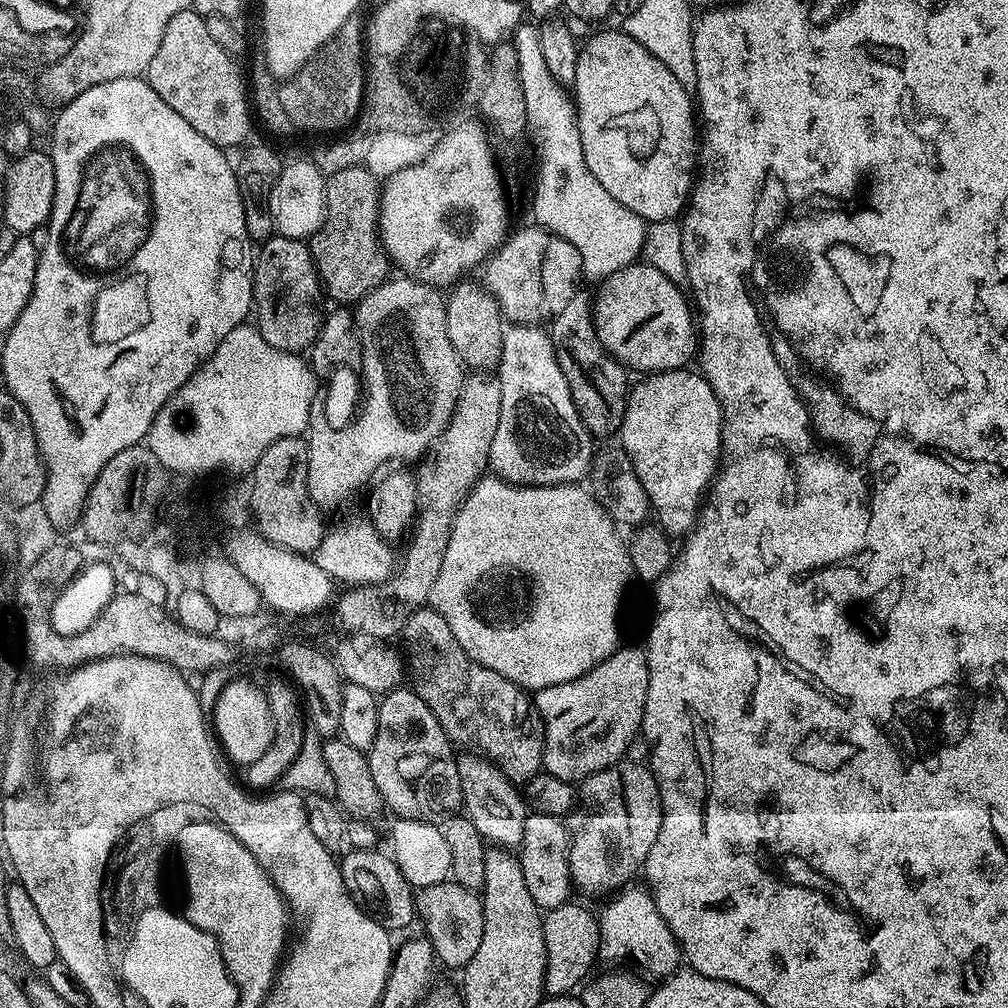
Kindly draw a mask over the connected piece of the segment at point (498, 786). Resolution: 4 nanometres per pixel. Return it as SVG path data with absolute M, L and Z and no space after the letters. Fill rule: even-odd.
M480 758L464 759L461 759L457 766L461 778L463 815L473 824L484 842L504 850L519 849L524 823L530 815L529 809L524 809L525 797L518 791L517 785L500 773L499 768L491 766Z

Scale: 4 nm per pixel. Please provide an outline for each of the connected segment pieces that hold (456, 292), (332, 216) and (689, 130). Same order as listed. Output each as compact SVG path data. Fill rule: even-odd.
M469 278L461 279L451 285L447 293L444 309L446 310L446 330L450 334L450 346L454 346L461 361L472 370L492 370L499 365L505 321L502 319L500 304L496 297L484 287Z
M364 166L327 177L321 228L310 237L312 260L323 291L340 306L352 306L389 279L390 259L380 236L381 181Z
M623 30L600 32L597 36L590 37L585 44L583 41L579 54L574 85L574 91L576 91L574 111L576 125L582 138L582 154L590 174L594 174L594 178L598 178L598 182L602 182L602 187L609 192L610 198L618 198L618 202L622 202L622 206L626 206L626 210L634 210L634 214L641 216L645 222L677 219L685 211L690 199L694 173L698 168L698 120L694 115L694 100L689 89L685 88L682 82L678 82L678 78L674 78L674 74L670 74L670 70L666 70L666 66L662 66L662 62L658 62L658 58L654 58L654 54L650 54L650 50L646 50L646 46L634 42L634 38L630 38Z

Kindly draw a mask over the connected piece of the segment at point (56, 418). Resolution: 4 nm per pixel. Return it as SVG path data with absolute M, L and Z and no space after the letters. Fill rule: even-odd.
M127 76L127 77L126 77L126 78L114 78L114 82L102 82L102 83L101 83L101 84L99 84L99 85L98 85L98 86L90 86L90 90L86 90L86 91L85 91L85 92L83 92L83 93L82 93L82 94L78 94L78 98L74 98L74 99L73 99L73 100L70 100L70 101L68 101L68 103L67 103L67 104L65 104L65 105L63 105L63 107L61 107L61 108L60 108L60 109L59 109L59 111L57 111L57 112L56 112L56 113L55 113L55 119L56 119L56 125L57 125L57 126L62 126L62 128L74 128L74 130L76 130L76 134L82 134L82 136L84 136L84 138L86 138L86 140L94 140L94 142L96 142L96 143L104 143L104 144L108 144L108 146L106 146L106 150L100 150L100 148L98 148L98 158L102 158L102 156L104 156L104 154L108 154L108 160L110 160L110 162L114 162L114 164L116 164L116 166L118 166L118 176L120 176L120 178L122 178L122 180L124 180L124 186L122 186L122 182L120 182L120 180L116 180L116 178L114 178L114 180L112 180L112 174L110 174L110 176L100 176L100 174L98 174L98 178L96 178L96 180L94 180L94 182L88 182L88 184L86 184L86 186L84 186L84 182L86 182L86 178L88 178L88 174L90 174L90 172L92 172L92 170L54 170L54 178L55 178L55 179L56 179L56 181L55 181L55 182L54 182L54 202L53 202L53 203L52 203L52 213L50 213L50 215L48 215L48 222L47 222L47 225L46 225L46 233L47 233L47 232L48 232L48 237L46 237L46 238L45 238L45 240L44 240L44 241L43 241L43 240L42 240L42 247L43 247L43 248L44 248L44 249L46 249L46 251L47 251L47 255L40 255L40 261L39 261L39 262L38 262L38 270L37 270L37 271L36 271L36 277L35 277L35 278L34 278L34 290L33 290L33 291L32 291L32 297L31 297L31 298L29 298L29 299L28 299L28 301L27 301L27 302L26 302L26 306L25 306L25 307L24 307L24 309L23 309L23 310L22 310L22 314L18 314L18 318L17 318L17 319L16 319L16 321L15 321L15 322L14 322L14 326L13 326L13 327L12 327L12 329L11 329L11 330L10 330L10 331L8 331L8 333L6 333L6 335L5 335L5 336L4 336L4 337L3 337L3 340L4 340L4 380L5 380L5 382L6 382L6 383L8 383L8 384L5 384L5 385L6 385L6 388L7 388L7 391L9 391L9 392L11 392L11 393L12 393L12 395L14 395L14 396L16 396L16 397L17 397L17 398L18 398L18 402L22 402L22 406L23 406L23 407L24 407L24 409L25 409L25 410L27 410L27 412L28 412L28 413L29 413L29 414L30 414L30 420L31 420L31 422L32 422L32 423L33 423L33 424L34 424L34 431L35 431L35 433L37 433L37 434L39 434L39 435L40 435L40 440L41 440L41 441L42 441L42 444L43 444L43 445L44 445L44 447L46 447L46 448L47 448L47 449L48 449L48 450L50 450L50 452L51 452L51 456L52 456L52 458L53 458L53 459L54 459L54 460L55 460L55 462L54 462L54 469L53 469L53 480L52 480L52 484L51 484L51 486L50 486L50 487L49 487L49 513L50 513L50 514L51 514L51 515L53 515L53 516L56 516L56 517L58 517L58 518L59 518L59 519L63 519L63 516L68 516L68 515L70 515L70 514L74 514L74 513L76 513L76 507L77 507L77 506L79 506L79 505L83 505L83 503L84 503L84 499L85 499L85 497L87 497L87 496L88 496L88 491L89 491L89 489L91 489L91 488L92 488L92 483L93 483L93 481L95 481L95 480L96 480L96 478L97 478L97 476L98 476L98 474L99 474L99 473L100 473L100 471L101 471L101 470L102 470L102 466L106 466L106 462L110 462L110 458L114 458L114 454L118 454L118 453L119 453L119 452L121 452L121 451L122 451L122 450L126 450L126 449L127 449L127 448L134 448L134 447L137 447L137 445L139 445L139 444L140 444L140 443L141 443L141 441L143 441L143 440L144 440L144 439L145 439L145 437L147 437L147 434L148 434L148 431L149 431L149 430L150 430L150 426L151 426L151 425L152 425L152 423L153 423L153 422L154 422L154 418L155 418L155 417L156 417L156 415L157 415L157 414L158 414L158 410L162 410L162 406L163 406L163 405L164 405L164 404L165 404L165 402L167 402L167 401L168 401L168 399L170 399L170 397L171 397L171 396L173 396L173 394L175 394L175 392L177 392L177 391L178 391L178 389L179 389L179 388L181 388L181 386L183 386L183 384L185 384L185 382L187 382L187 381L188 381L188 380L189 380L189 378L190 378L190 377L191 377L191 376L192 376L192 375L194 375L194 374L195 374L195 372L197 372L197 371L198 371L198 369L199 369L199 368L200 368L200 366L201 366L201 365L202 365L202 364L205 364L205 363L206 363L206 362L207 362L207 360L208 360L208 359L209 359L209 358L210 358L210 354L214 354L214 350L215 350L215 349L216 349L216 347L217 347L217 346L218 346L218 342L222 342L222 338L226 338L226 334L230 334L230 330L234 330L234 329L235 329L235 328L237 328L237 327L238 327L238 326L239 326L239 325L240 325L240 324L243 324L243 323L245 323L245 321L247 321L247 320L248 320L248 319L249 319L249 316L250 316L250 313L251 313L251 312L252 312L252 311L253 311L253 303L252 303L252 275L253 275L253 273L252 273L252 271L253 271L253 263L254 263L254 252L253 252L253 249L252 249L252 248L251 248L251 250L250 250L250 249L248 249L248 244L249 244L249 245L250 245L250 237L249 237L249 234L248 234L248 231L247 231L247 230L246 230L246 214L245 214L245 213L244 213L244 207L243 207L243 206L242 206L242 194L241 194L241 193L240 193L240 191L239 191L239 190L238 190L238 186L237 186L237 185L236 185L236 173L235 173L235 171L234 171L234 168L233 168L233 165L232 165L232 164L231 164L231 163L230 163L230 164L229 164L229 165L228 165L228 160L227 160L227 158L226 158L226 157L224 157L224 156L227 156L227 155L226 155L226 152L225 152L225 149L222 149L222 148L219 148L219 146L218 146L218 145L216 145L216 144L215 144L215 143L214 143L214 142L210 142L210 141L209 141L209 140L207 140L207 139L206 139L206 138L202 138L202 134L198 134L198 130L194 130L194 126L190 126L190 122L186 122L186 118L182 118L182 114L177 114L177 113L176 113L176 111L175 111L175 110L170 110L170 106L166 106L166 102L162 102L162 98L158 98L158 94L154 94L154 90L153 90L153 89L152 89L152 87L150 87L150 86L149 86L149 85L148 85L148 82L147 82L147 79L144 79L144 78L141 78L141 77L139 77L139 76ZM124 235L128 235L128 236L133 236L133 238L134 238L134 239L136 239L136 240L140 240L140 245L138 245L138 246L137 246L137 248L136 248L136 253L134 253L134 254L133 254L133 256L132 256L132 257L130 257L130 258L129 258L129 260L128 260L128 265L126 265L126 266L125 266L125 268L120 268L120 269L116 269L116 268L108 268L108 255L110 255L110 254L111 254L111 252L112 252L112 244L116 244L116 243L118 243L118 242L119 242L119 240L120 240L120 239L122 239L122 238L123 238L123 236L124 236Z

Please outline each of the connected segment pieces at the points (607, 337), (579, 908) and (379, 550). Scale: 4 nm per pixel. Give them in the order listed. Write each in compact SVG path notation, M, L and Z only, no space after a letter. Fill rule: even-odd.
M637 262L618 270L599 285L600 294L594 298L596 333L602 346L614 359L619 360L625 369L637 368L641 374L669 372L675 368L685 367L689 363L688 359L691 356L693 359L698 352L698 332L694 327L694 312L685 289L683 287L680 289L662 269L655 268L652 264L655 263Z
M575 902L547 909L542 919L546 946L544 991L548 996L566 996L575 993L577 991L575 988L579 989L589 979L588 971L596 960L596 952L598 956L601 951L600 921L594 912Z
M367 515L352 516L349 520L340 520L329 527L324 533L324 541L320 543L314 559L326 570L333 581L340 580L344 586L371 586L384 584L392 579L394 569L398 564L398 556L392 553L387 539L381 537L379 530L374 527Z

